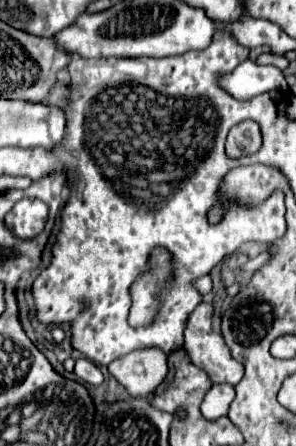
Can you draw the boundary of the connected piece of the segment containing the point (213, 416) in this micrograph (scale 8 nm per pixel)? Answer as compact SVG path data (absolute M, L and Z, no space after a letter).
M212 385L212 389L206 393L200 411L202 417L208 421L216 421L218 417L224 417L228 413L228 405L234 399L234 387L232 385Z

